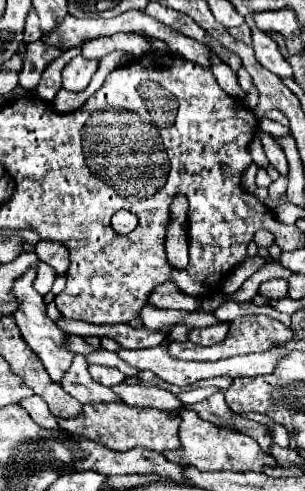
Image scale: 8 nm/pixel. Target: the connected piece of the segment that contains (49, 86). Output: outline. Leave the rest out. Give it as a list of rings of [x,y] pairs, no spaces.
[[[73,47],[73,49],[69,49],[69,51],[65,51],[61,57],[57,57],[55,61],[51,61],[49,65],[47,65],[47,69],[43,71],[43,77],[41,77],[41,81],[39,81],[39,85],[37,85],[37,89],[35,89],[35,95],[37,97],[41,97],[41,99],[45,99],[45,101],[53,101],[53,97],[57,95],[57,91],[61,89],[61,71],[63,71],[63,67],[73,59],[73,57],[77,57],[81,53],[81,47]]]

